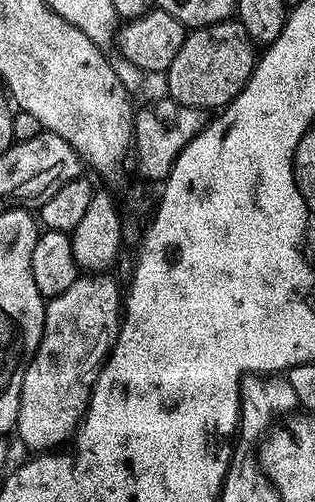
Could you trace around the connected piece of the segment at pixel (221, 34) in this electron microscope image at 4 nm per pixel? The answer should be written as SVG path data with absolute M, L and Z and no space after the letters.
M237 20L217 22L211 26L199 26L187 33L176 60L164 71L165 93L174 101L203 112L214 112L227 106L244 88L254 71L256 43Z

